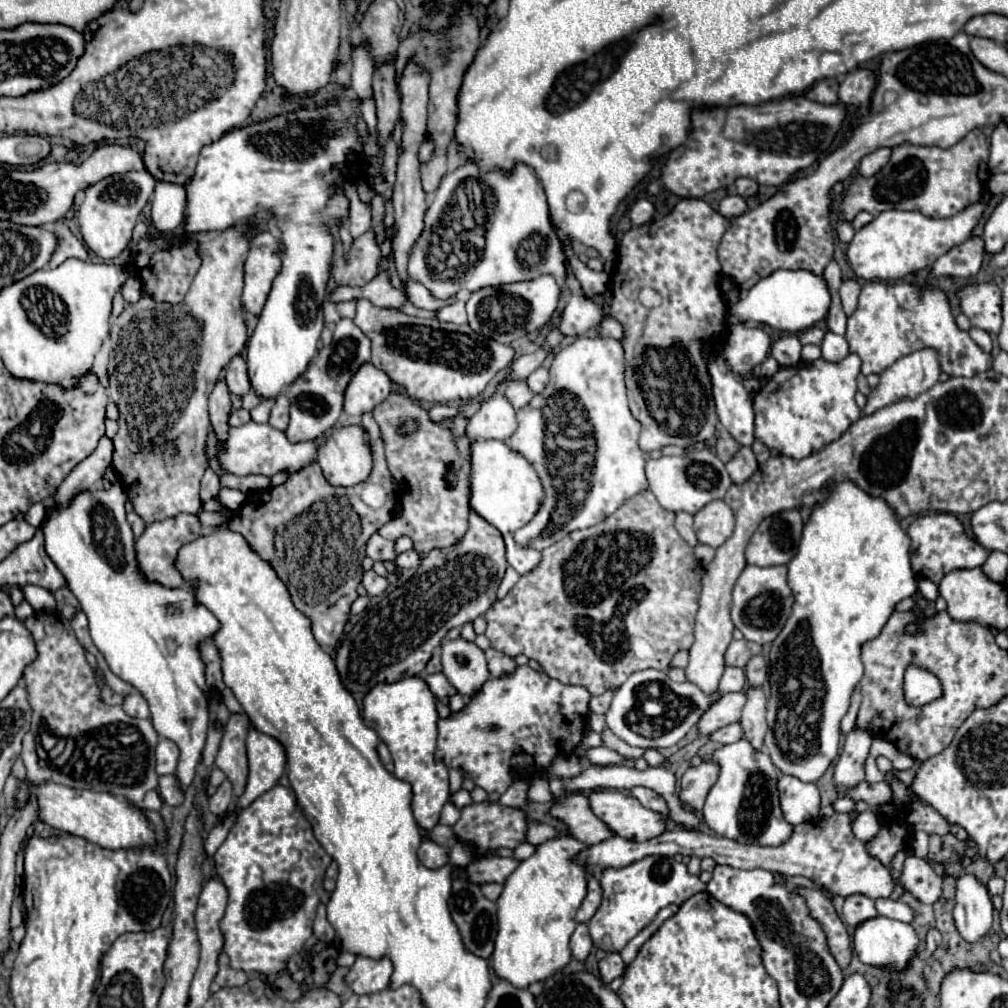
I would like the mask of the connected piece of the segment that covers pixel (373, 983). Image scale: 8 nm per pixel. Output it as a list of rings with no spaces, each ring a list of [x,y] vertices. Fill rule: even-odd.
[[[357,957],[349,973],[345,975],[345,983],[357,995],[371,995],[387,989],[391,973],[393,973],[393,967],[387,957],[379,961]]]

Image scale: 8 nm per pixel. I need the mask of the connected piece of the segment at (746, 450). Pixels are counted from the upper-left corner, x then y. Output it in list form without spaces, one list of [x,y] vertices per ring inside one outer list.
[[[741,447],[739,453],[727,463],[727,471],[731,475],[731,481],[735,485],[739,483],[745,483],[755,471],[757,471],[757,459],[755,459],[755,453],[751,451],[751,447]]]

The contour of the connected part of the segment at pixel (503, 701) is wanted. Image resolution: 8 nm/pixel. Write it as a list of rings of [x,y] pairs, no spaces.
[[[521,665],[511,673],[489,679],[459,713],[451,713],[447,719],[437,721],[439,743],[435,757],[447,767],[459,769],[463,777],[485,789],[489,793],[489,801],[499,801],[499,797],[517,779],[521,779],[521,775],[529,777],[535,769],[547,769],[557,757],[567,755],[565,747],[581,745],[589,715],[589,699],[591,693],[585,687],[559,683],[547,673],[539,673],[529,665]]]

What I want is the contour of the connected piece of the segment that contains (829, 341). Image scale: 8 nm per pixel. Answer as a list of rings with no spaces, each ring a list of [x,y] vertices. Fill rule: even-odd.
[[[831,331],[825,333],[825,339],[823,339],[823,359],[827,361],[843,361],[847,355],[849,355],[849,347],[847,347],[847,339],[841,337],[841,335],[835,335]]]

